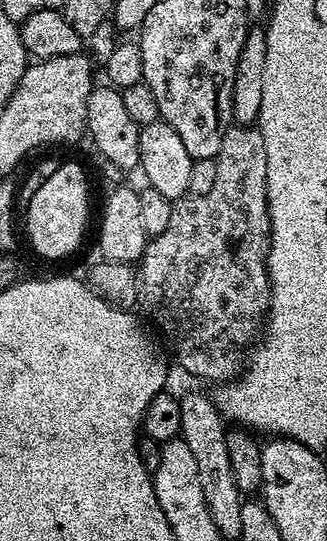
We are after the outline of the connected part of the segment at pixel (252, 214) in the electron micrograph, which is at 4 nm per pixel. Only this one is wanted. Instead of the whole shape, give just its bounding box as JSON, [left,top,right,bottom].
[139,124,269,384]

